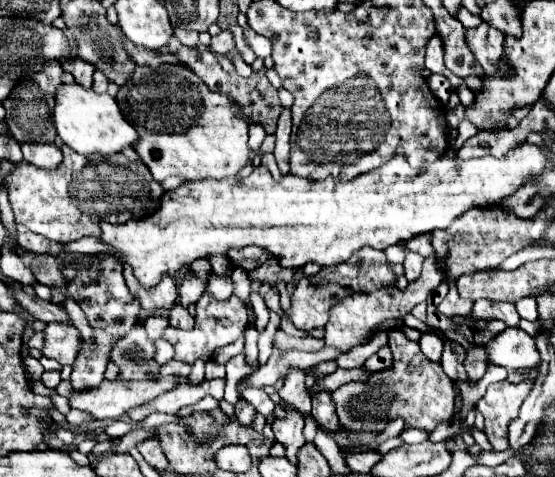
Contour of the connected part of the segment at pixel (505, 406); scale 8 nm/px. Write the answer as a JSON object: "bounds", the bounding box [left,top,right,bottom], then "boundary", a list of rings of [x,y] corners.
{"bounds":[476,380,532,450],"boundary":[[[508,380],[496,382],[488,388],[486,396],[476,404],[486,418],[486,436],[494,450],[508,448],[508,424],[518,416],[520,404],[532,390],[532,380],[510,384]]]}

